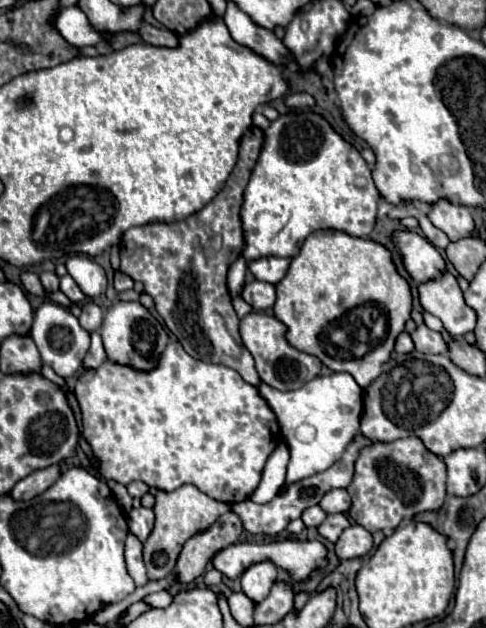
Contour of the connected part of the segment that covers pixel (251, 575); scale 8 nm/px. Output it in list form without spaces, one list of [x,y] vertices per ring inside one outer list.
[[[259,562],[241,576],[241,592],[255,604],[263,602],[275,584],[277,568],[271,562]]]

